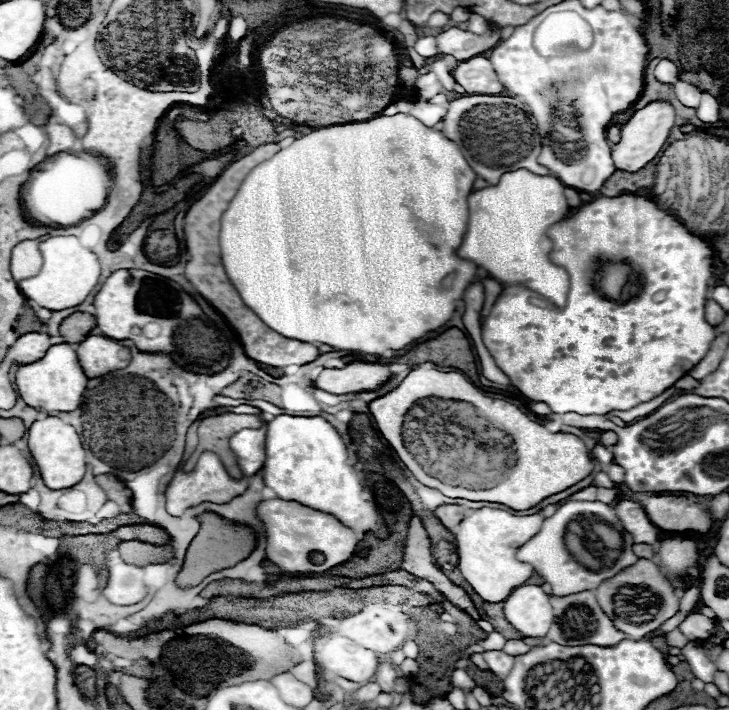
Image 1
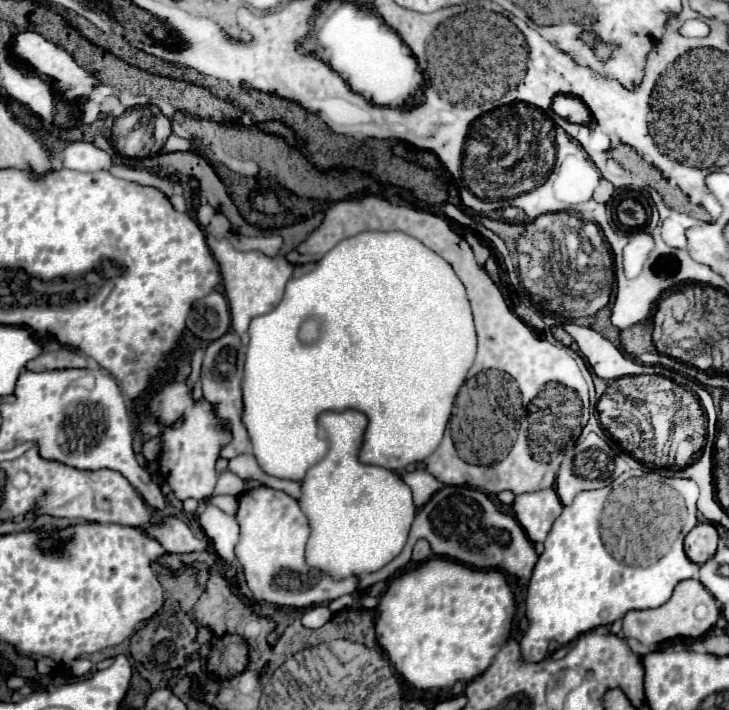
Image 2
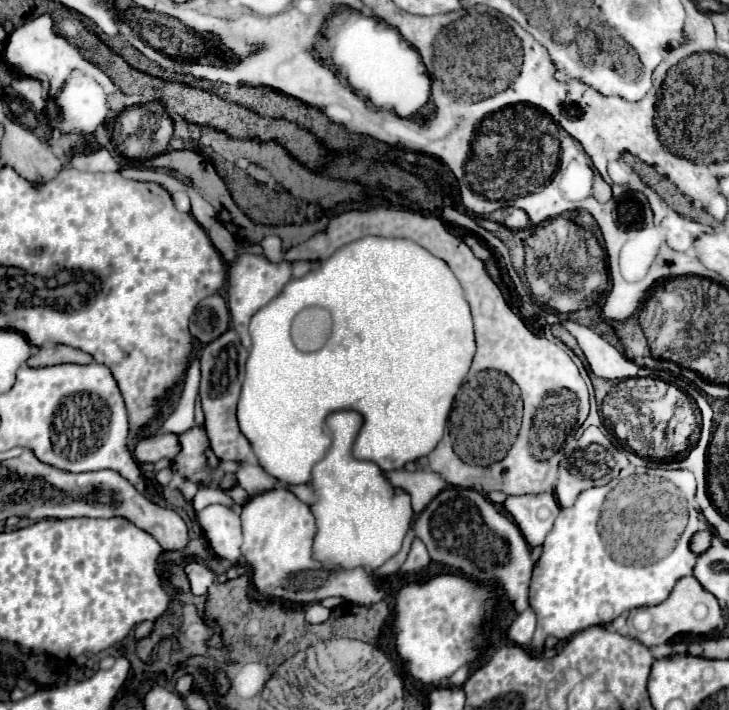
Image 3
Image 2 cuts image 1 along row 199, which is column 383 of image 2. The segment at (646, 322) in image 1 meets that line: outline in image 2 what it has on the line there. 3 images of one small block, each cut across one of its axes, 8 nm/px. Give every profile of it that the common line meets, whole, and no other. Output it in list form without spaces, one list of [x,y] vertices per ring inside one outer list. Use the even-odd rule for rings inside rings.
[[[432,558],[390,582],[386,594],[378,602],[378,642],[390,656],[398,674],[412,686],[420,690],[452,688],[456,680],[470,682],[490,666],[498,646],[506,642],[510,634],[514,610],[514,594],[502,572],[476,572],[458,566],[458,562]]]

